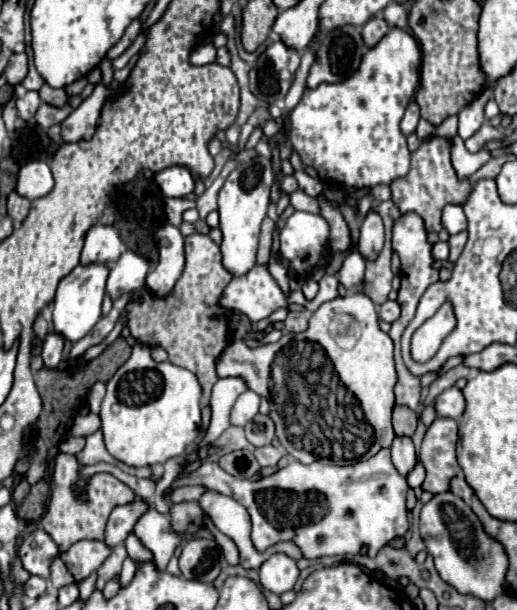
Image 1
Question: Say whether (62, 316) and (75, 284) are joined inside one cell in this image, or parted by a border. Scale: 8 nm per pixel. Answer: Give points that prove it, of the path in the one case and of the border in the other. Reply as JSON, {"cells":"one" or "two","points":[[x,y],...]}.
{"cells":"one","points":[[72,300]]}

